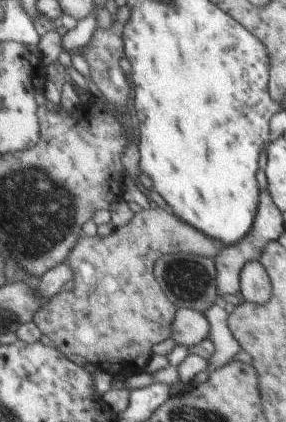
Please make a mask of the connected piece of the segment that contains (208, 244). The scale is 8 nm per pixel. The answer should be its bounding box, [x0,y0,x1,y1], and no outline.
[31,207,223,376]

